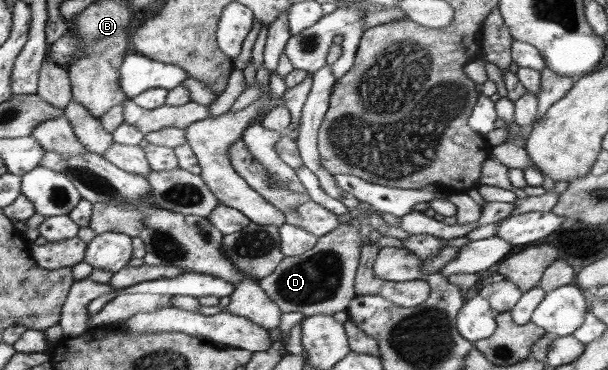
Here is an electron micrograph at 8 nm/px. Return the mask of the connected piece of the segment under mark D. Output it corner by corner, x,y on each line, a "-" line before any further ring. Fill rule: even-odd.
344,221
334,231
318,238
315,246
305,253
284,256
276,270
257,284
281,312
300,311
305,316
332,316
346,310
356,295
354,283
363,240
359,229

